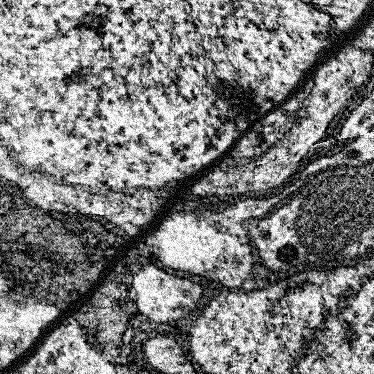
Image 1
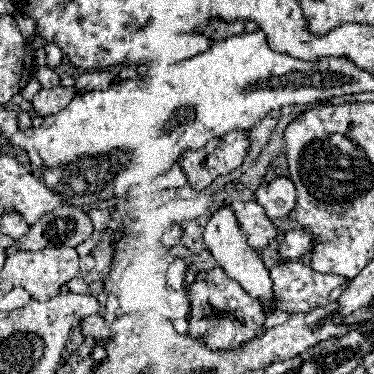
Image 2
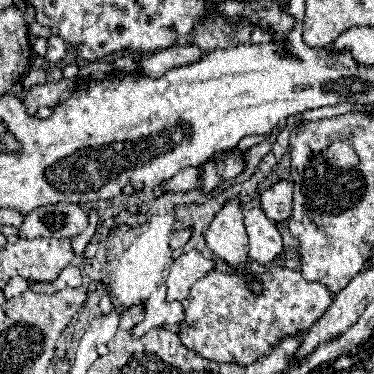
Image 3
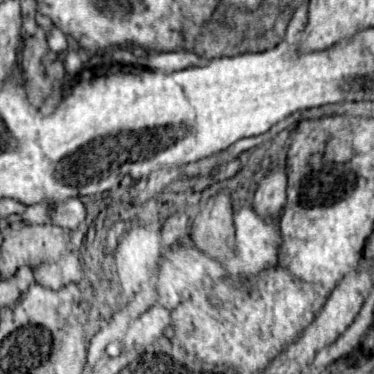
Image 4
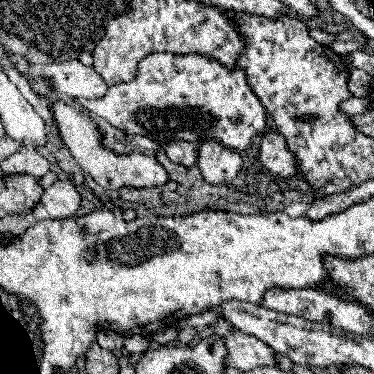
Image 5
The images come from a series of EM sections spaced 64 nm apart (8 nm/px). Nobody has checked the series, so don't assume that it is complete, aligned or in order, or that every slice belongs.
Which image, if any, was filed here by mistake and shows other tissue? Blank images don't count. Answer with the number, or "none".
1

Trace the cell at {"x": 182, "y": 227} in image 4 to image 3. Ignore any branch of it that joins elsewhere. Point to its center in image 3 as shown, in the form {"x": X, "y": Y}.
{"x": 178, "y": 240}

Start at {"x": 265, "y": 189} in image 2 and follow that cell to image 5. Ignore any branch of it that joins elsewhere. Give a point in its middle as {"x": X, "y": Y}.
{"x": 275, "y": 155}

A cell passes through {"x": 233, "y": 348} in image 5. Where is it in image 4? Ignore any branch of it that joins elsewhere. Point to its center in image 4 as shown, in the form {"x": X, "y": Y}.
{"x": 200, "y": 5}

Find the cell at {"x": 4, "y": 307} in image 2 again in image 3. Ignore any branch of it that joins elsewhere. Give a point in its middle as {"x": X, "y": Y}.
{"x": 15, "y": 288}

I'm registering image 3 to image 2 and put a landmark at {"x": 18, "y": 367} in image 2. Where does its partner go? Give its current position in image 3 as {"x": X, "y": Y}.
{"x": 19, "y": 360}

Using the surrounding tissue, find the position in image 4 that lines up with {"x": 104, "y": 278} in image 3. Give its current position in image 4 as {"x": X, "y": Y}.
{"x": 104, "y": 273}

